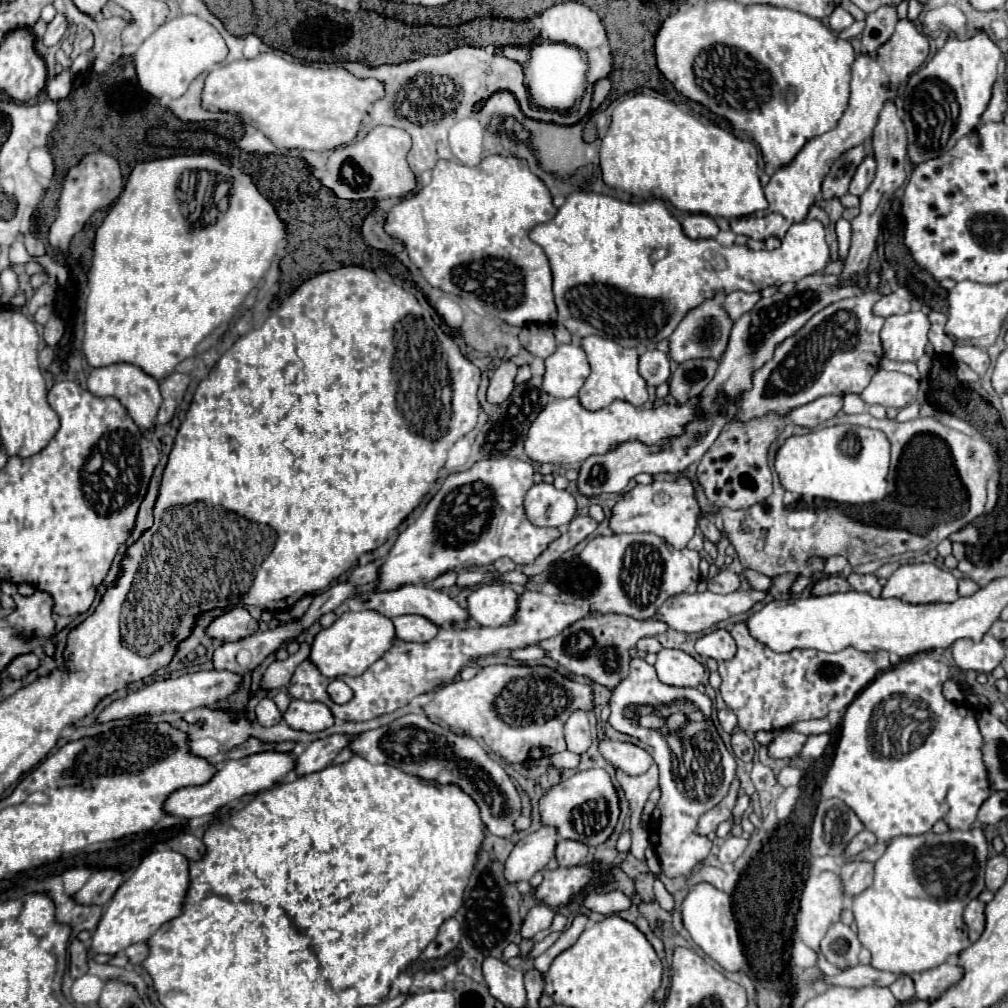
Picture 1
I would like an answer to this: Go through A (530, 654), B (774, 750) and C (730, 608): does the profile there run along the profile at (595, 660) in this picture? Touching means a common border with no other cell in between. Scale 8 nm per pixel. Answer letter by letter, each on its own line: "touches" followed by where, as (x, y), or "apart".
A: touches (542, 648)
B: apart
C: touches (662, 620)

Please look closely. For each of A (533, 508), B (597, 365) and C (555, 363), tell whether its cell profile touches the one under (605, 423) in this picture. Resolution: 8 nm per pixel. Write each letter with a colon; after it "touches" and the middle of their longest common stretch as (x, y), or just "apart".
A: apart
B: touches (607, 405)
C: touches (562, 398)

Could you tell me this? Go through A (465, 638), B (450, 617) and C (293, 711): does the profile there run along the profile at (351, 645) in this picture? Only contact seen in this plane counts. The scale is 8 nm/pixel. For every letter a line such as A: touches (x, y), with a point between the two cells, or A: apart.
A: touches (370, 664)
B: touches (379, 612)
C: apart

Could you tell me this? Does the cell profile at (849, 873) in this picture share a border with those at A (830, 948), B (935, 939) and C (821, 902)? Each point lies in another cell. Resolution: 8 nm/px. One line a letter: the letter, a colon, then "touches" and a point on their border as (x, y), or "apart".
A: apart
B: touches (870, 884)
C: touches (841, 885)

